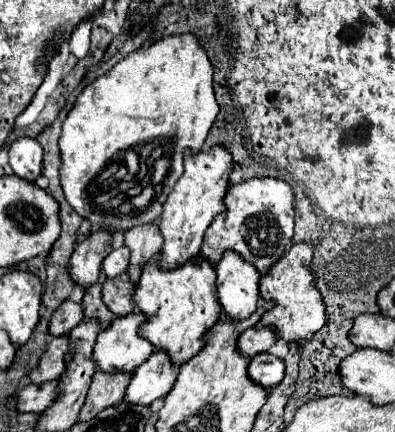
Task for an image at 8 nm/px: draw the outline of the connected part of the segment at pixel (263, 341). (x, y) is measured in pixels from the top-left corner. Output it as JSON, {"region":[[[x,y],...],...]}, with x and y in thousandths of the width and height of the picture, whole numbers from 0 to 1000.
{"region":[[[628,759],[603,782],[603,806],[623,824],[648,824],[658,815],[684,810],[684,801],[699,792],[699,764],[694,759]]]}

